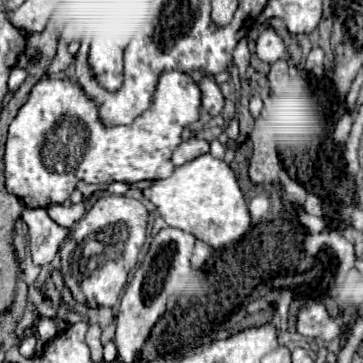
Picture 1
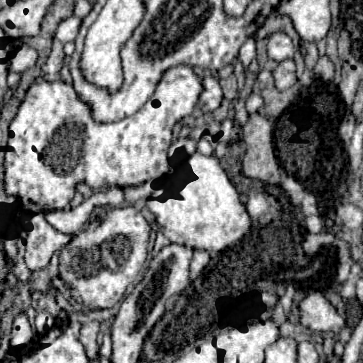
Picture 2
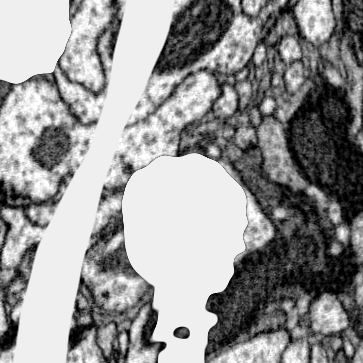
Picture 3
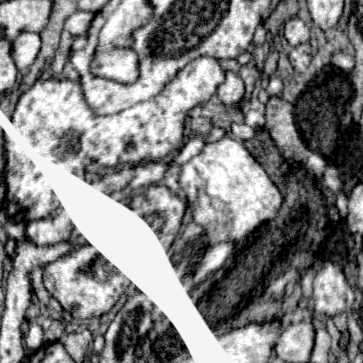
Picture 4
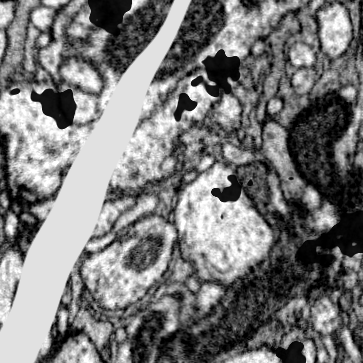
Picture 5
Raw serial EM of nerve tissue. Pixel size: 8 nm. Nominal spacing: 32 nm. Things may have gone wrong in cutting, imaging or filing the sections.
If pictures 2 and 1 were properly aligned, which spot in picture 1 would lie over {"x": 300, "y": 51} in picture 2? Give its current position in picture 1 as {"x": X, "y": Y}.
{"x": 292, "y": 49}

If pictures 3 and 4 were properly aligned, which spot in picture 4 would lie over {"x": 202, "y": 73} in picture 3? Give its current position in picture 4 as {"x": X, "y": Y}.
{"x": 202, "y": 58}

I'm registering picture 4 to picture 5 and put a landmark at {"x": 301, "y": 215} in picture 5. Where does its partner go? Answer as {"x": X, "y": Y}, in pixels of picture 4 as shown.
{"x": 305, "y": 179}

